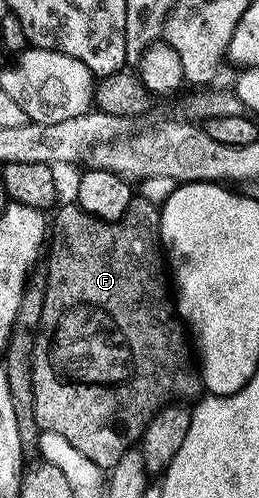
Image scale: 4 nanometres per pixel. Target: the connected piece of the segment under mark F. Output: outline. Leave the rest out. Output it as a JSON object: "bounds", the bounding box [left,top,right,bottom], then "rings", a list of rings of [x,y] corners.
{"bounds":[33,197,202,469],"rings":[[[135,197],[129,208],[123,213],[123,217],[119,217],[115,221],[107,221],[87,213],[82,207],[77,206],[76,202],[63,203],[51,215],[51,238],[47,243],[49,271],[44,272],[45,300],[43,301],[41,321],[37,328],[37,336],[33,342],[35,417],[41,431],[59,433],[59,437],[71,441],[71,445],[75,445],[75,449],[79,449],[79,453],[83,453],[83,457],[87,457],[87,461],[91,461],[103,469],[112,469],[119,461],[119,457],[123,457],[123,453],[134,450],[135,444],[147,429],[151,417],[155,417],[155,413],[159,413],[159,409],[164,407],[166,403],[196,401],[202,398],[201,373],[195,362],[190,340],[189,343],[185,340],[187,331],[178,316],[175,299],[171,294],[171,279],[167,274],[167,259],[163,254],[161,241],[161,213],[158,204]]]}

